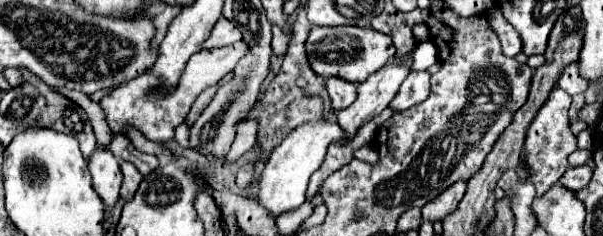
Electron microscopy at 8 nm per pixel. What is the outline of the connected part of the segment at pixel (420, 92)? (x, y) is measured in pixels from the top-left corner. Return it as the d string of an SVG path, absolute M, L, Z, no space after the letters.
M413 71L403 81L403 85L399 87L399 93L395 95L395 99L389 105L397 111L405 111L405 109L425 101L425 97L429 95L429 89L431 89L431 73L429 71Z

